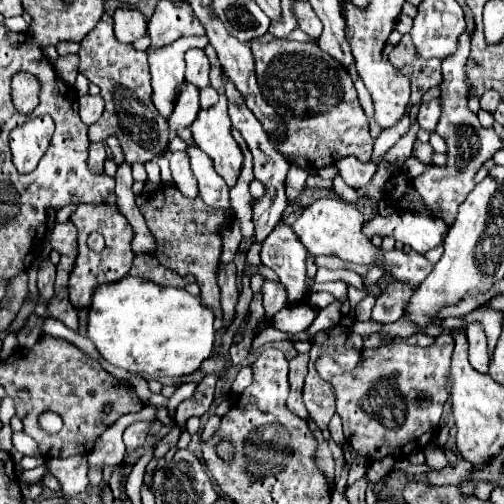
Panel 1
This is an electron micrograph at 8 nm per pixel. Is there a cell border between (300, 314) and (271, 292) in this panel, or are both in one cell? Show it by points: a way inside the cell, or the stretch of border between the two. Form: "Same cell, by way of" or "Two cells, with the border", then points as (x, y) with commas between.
Two cells, with the border (270, 321), (274, 318), (274, 315), (276, 315), (276, 313), (279, 313), (284, 307), (287, 307), (289, 304)

